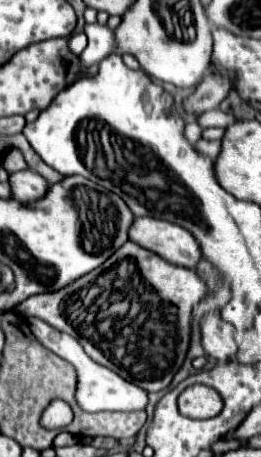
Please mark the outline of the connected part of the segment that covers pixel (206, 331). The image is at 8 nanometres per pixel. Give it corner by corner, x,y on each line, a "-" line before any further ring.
211,311
201,319
201,343
209,357
217,359
219,363
227,361
235,351
235,329
233,325
225,323
219,311

